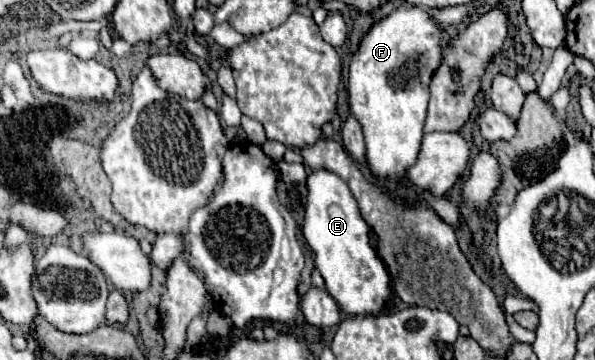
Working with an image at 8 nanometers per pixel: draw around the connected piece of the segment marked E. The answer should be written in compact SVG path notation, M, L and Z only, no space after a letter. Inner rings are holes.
M329 169L311 171L307 189L303 235L315 251L315 267L321 271L327 291L347 315L377 315L391 295L391 283L383 261L369 245L369 227L359 213L355 197L345 181ZM361 267L365 267L367 277L361 277Z

